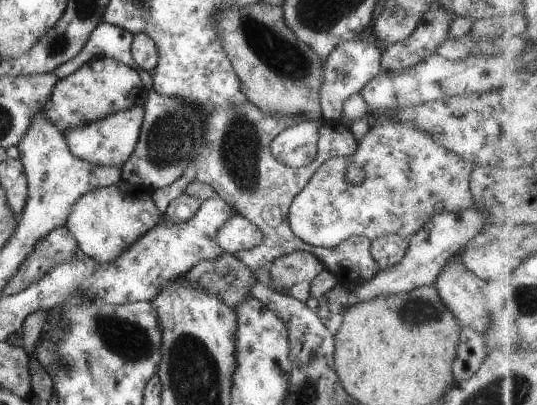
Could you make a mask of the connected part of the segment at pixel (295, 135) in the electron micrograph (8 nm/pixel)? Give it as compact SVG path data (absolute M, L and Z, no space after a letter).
M323 117L316 120L303 120L288 127L270 141L271 153L281 163L292 168L309 165L318 152L320 127Z

